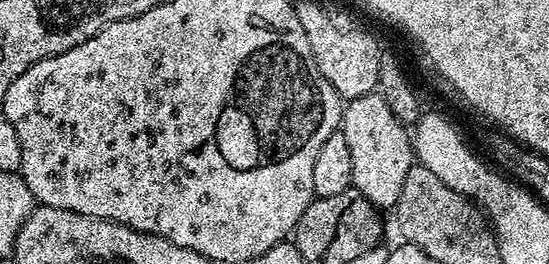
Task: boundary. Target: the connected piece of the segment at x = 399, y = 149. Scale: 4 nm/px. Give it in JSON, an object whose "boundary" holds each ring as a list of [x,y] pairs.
{"boundary":[[[373,93],[347,100],[342,111],[342,130],[350,145],[350,161],[354,161],[352,187],[378,209],[395,208],[406,173],[414,166],[414,143],[409,128],[394,115],[380,94]]]}

